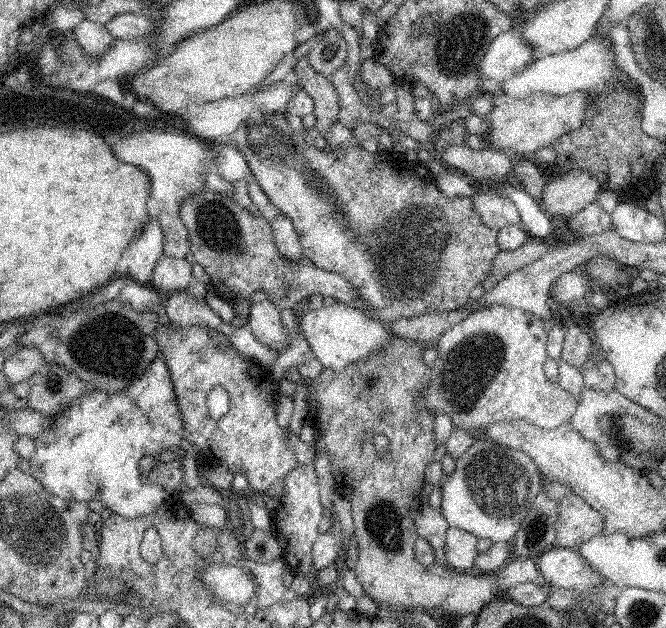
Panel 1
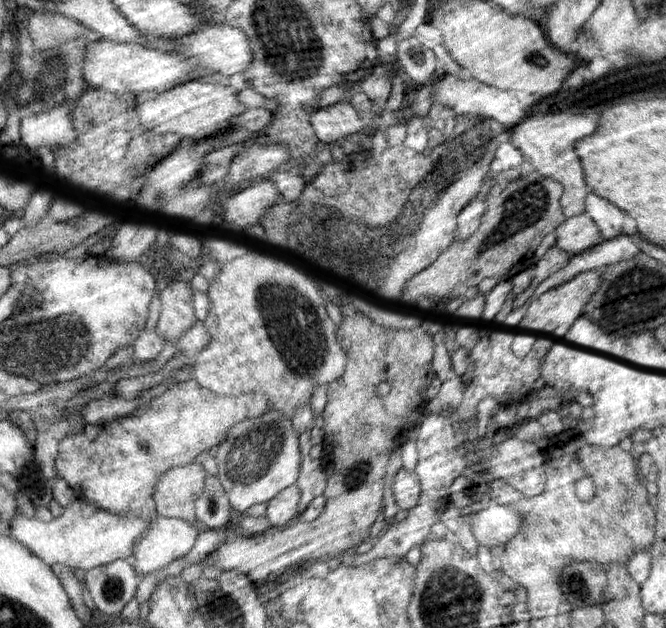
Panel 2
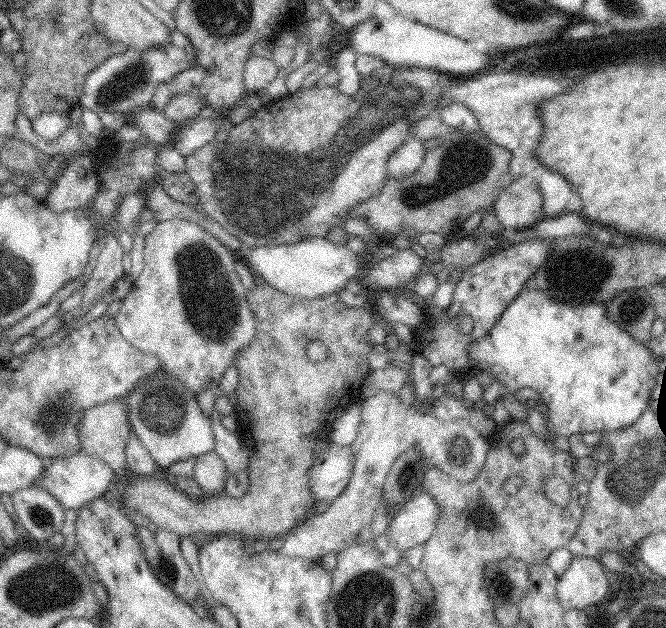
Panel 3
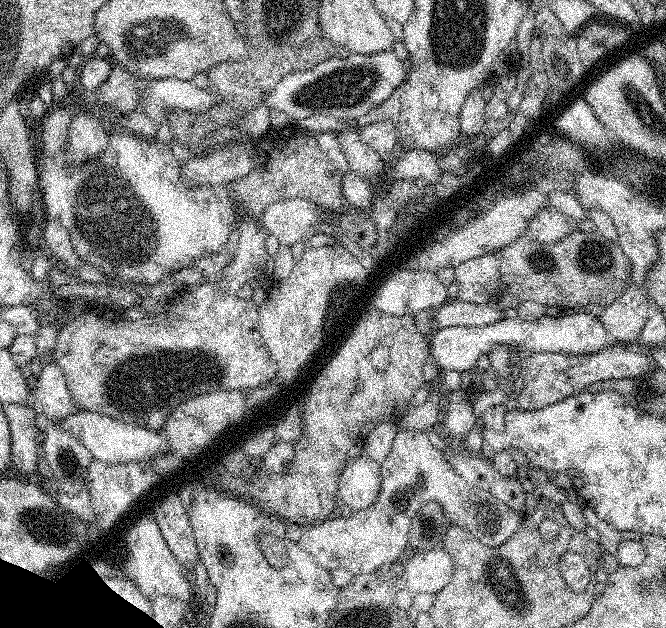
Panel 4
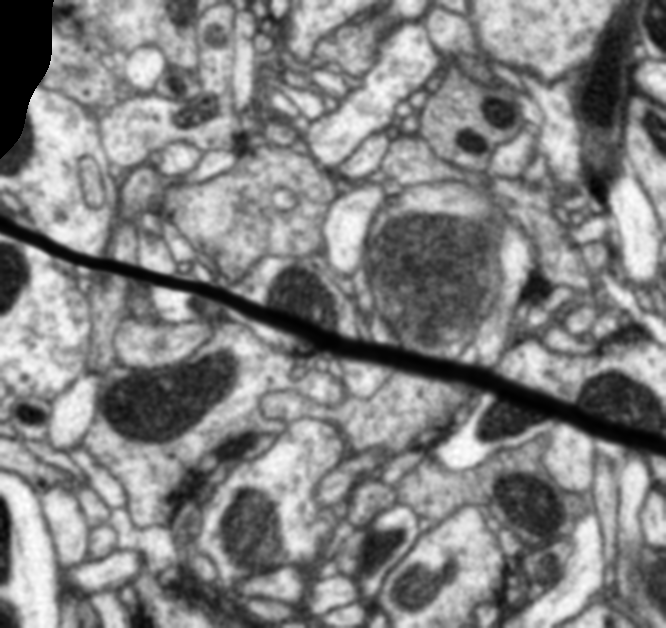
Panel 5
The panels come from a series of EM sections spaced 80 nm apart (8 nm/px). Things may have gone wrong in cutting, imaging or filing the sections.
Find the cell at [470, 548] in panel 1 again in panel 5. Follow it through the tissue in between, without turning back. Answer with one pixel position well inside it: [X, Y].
[153, 256]

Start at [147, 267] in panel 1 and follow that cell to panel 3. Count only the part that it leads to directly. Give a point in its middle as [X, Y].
[558, 195]

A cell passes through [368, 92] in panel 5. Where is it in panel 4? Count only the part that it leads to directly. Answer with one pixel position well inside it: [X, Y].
[576, 334]

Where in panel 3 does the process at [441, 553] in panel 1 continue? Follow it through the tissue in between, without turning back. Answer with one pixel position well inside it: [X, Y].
[235, 453]

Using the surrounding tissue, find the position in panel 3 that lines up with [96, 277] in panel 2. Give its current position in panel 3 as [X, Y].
[44, 217]

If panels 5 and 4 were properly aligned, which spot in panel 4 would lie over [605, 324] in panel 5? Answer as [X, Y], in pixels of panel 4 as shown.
[503, 96]

